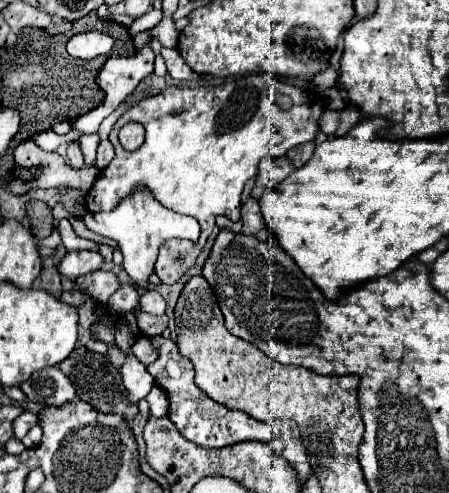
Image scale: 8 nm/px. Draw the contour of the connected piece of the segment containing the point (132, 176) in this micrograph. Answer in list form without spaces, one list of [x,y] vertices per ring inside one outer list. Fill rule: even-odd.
[[[251,74],[219,86],[169,86],[155,96],[143,98],[113,126],[109,140],[115,146],[115,158],[101,170],[87,192],[87,210],[113,210],[137,188],[145,188],[157,202],[169,206],[169,210],[193,216],[201,226],[197,244],[189,240],[167,240],[159,248],[155,272],[163,284],[175,284],[195,264],[215,226],[215,218],[227,216],[233,222],[239,220],[241,192],[245,182],[257,174],[261,158],[283,156],[287,150],[311,142],[319,132],[319,118],[325,110],[321,98],[293,86],[291,94],[295,104],[291,110],[281,110],[273,102],[269,82],[265,82],[261,74]],[[131,120],[141,122],[147,130],[143,146],[135,152],[123,150],[117,138],[119,128]],[[177,254],[181,254],[183,260],[175,260]]]

